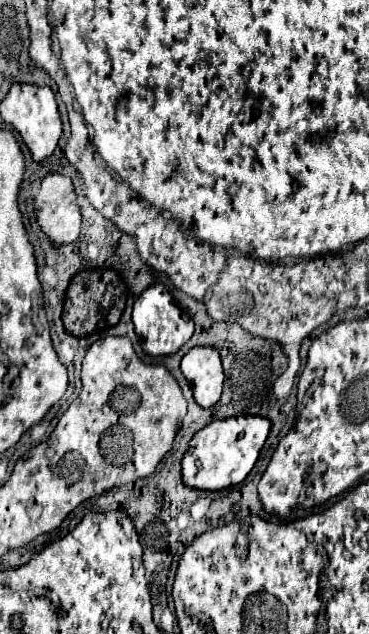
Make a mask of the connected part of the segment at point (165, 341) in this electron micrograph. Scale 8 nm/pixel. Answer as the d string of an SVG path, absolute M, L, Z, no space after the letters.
M163 284L149 286L133 304L133 324L141 340L141 346L151 356L169 356L179 352L179 348L193 336L193 322L183 318L183 312L171 292Z

